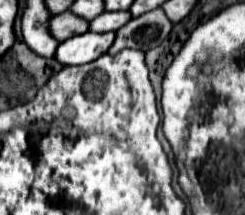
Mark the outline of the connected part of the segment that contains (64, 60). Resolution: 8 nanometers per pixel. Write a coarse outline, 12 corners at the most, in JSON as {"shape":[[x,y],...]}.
{"shape":[[85,32],[59,44],[63,66],[89,64],[109,50],[115,32]]}

